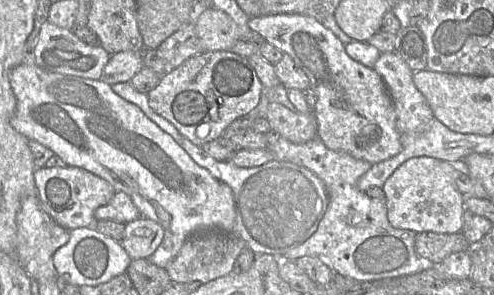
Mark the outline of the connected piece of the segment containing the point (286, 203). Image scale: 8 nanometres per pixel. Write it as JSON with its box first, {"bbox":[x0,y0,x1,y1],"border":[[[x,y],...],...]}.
{"bbox":[111,82,329,259],"border":[[[130,82],[116,83],[111,87],[117,95],[137,105],[149,119],[171,135],[198,165],[230,186],[236,207],[231,235],[243,239],[246,247],[254,253],[282,259],[285,253],[304,243],[317,230],[328,207],[329,197],[324,183],[311,170],[274,159],[255,167],[238,167],[231,161],[216,160],[181,135],[167,119],[154,112],[149,106],[148,94],[139,92]]]}

